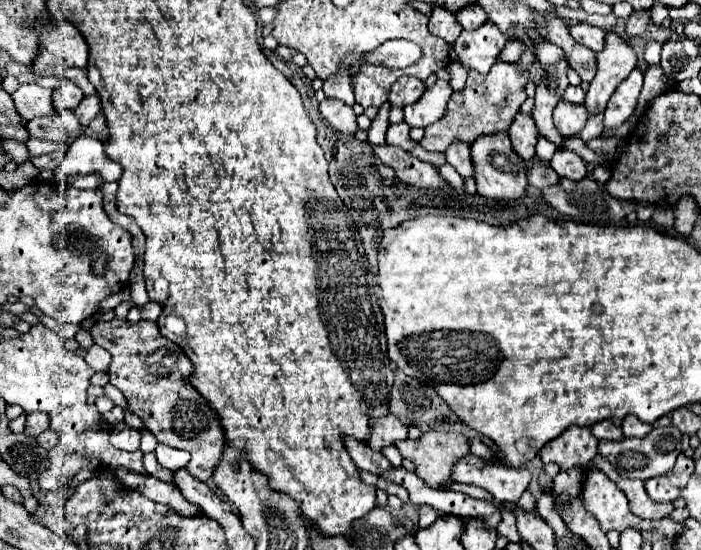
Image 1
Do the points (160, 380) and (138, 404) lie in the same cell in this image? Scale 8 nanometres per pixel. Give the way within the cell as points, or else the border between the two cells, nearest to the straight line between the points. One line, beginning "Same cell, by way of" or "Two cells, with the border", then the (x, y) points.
Same cell, by way of (147, 387)

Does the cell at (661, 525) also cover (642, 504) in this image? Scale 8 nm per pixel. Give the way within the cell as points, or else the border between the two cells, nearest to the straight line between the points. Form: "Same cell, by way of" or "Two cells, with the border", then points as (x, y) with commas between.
Two cells, with the border (592, 465), (597, 470), (601, 470), (603, 474), (606, 474), (625, 493), (631, 512), (635, 516), (649, 520), (669, 517)

